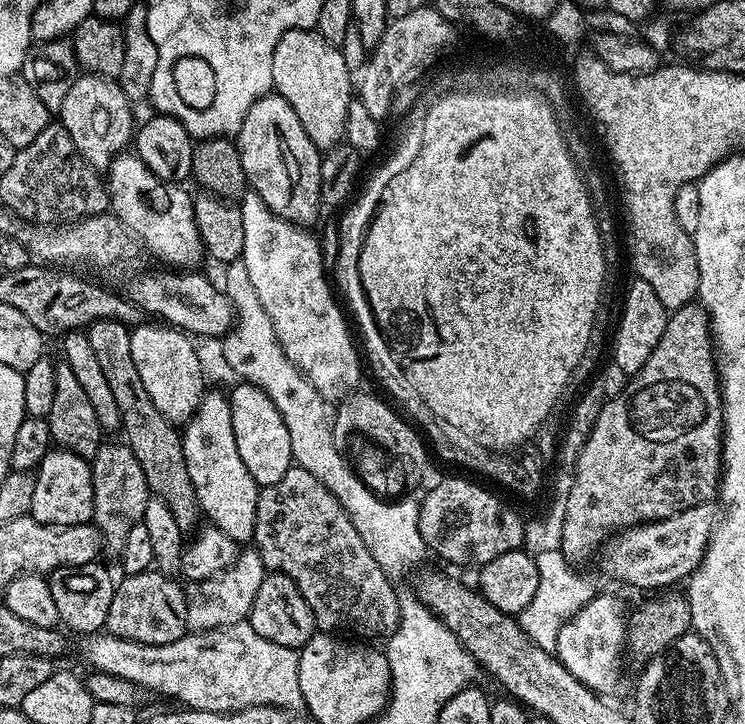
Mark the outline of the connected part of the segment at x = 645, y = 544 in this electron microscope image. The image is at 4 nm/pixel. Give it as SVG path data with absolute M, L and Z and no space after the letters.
M712 502L699 504L665 520L654 520L619 533L614 540L616 553L610 556L610 563L624 571L626 585L636 588L660 588L682 576L689 577L699 568L717 527L714 505Z

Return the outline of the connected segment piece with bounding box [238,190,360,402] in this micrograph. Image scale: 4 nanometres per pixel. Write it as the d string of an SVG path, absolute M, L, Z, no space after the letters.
M245 191L238 207L246 230L242 259L247 273L250 274L251 285L254 286L267 317L270 318L274 334L286 358L325 400L335 402L350 395L360 384L360 356L356 353L356 344L352 341L351 334L348 333L348 324L332 297L332 288L324 277L324 256L320 253L319 242L301 225L273 214L257 192Z

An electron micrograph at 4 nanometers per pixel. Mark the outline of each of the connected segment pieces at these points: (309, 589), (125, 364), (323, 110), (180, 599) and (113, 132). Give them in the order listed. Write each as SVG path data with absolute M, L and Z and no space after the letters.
M293 466L286 470L286 474L282 474L279 482L263 485L259 493L256 503L255 551L260 553L260 561L269 573L283 572L295 582L314 614L317 629L332 634L340 630L336 628L345 628L363 638L368 628L376 628L376 624L380 624L381 638L394 635L400 624L401 597L396 597L392 589L393 581L384 573L382 566L374 562L374 554L366 542L362 542L362 534L358 534L354 522L350 522L344 508L330 495L328 488L322 486L322 482L318 482L310 470Z
M95 320L88 325L86 335L94 354L98 354L98 363L102 365L102 374L106 374L106 382L110 382L114 402L118 402L123 435L128 435L128 449L134 458L138 458L138 466L142 466L142 474L146 474L151 495L166 502L176 520L187 521L188 512L199 513L201 506L196 501L196 491L186 470L184 441L177 425L169 422L162 410L150 402L150 394L146 394L146 386L142 386L138 366L134 366L134 354L130 354L132 334L129 325L120 320Z
M295 28L278 42L272 55L272 86L275 95L290 102L290 110L298 114L302 130L310 134L310 142L321 150L335 148L345 139L347 114L354 99L354 76L346 66L339 47L310 28Z
M159 570L124 576L115 585L106 623L107 631L120 639L144 644L173 643L185 636L188 628L186 618L188 598L183 587L172 592L172 584L168 580L171 579Z
M91 74L77 75L62 101L58 122L70 134L78 154L97 170L111 169L112 161L133 143L134 123L132 124L133 101L121 90L115 79Z

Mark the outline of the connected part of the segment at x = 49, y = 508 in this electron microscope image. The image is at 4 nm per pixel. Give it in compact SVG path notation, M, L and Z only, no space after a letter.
M63 450L49 451L41 458L34 472L32 482L32 510L33 520L54 526L74 526L86 524L92 520L92 499L94 486L92 485L92 465L78 454Z

